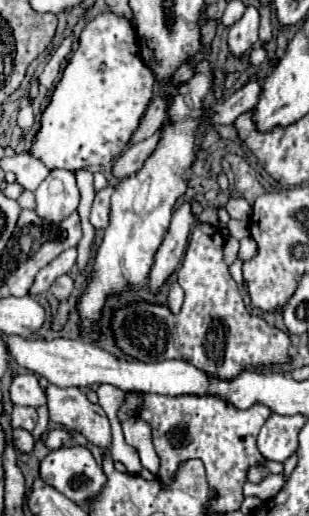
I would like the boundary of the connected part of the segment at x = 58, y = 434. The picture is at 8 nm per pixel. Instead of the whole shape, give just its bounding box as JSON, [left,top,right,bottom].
[45,428,69,450]

